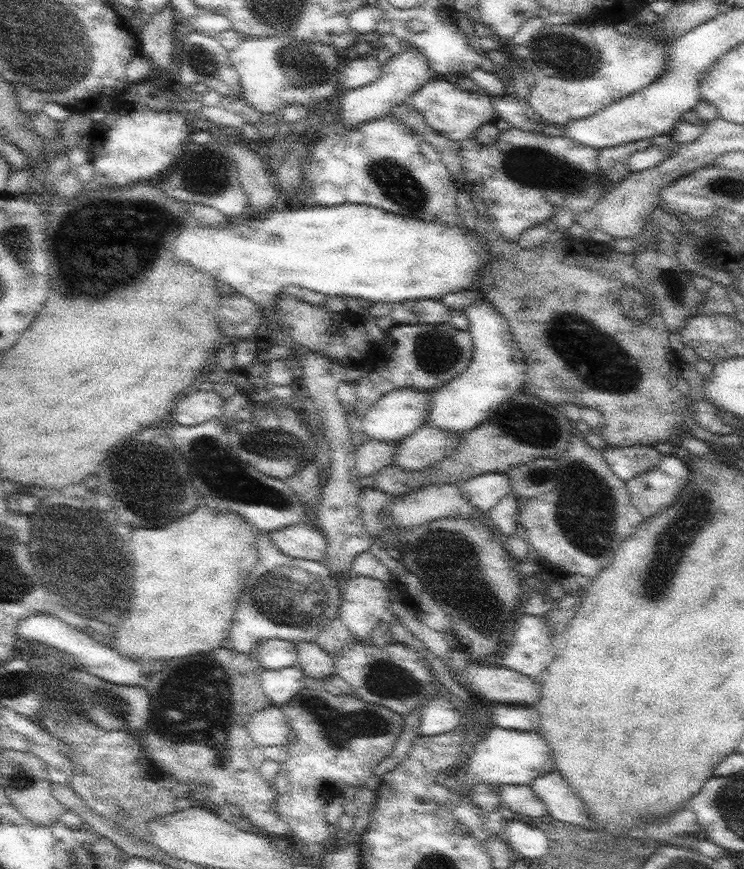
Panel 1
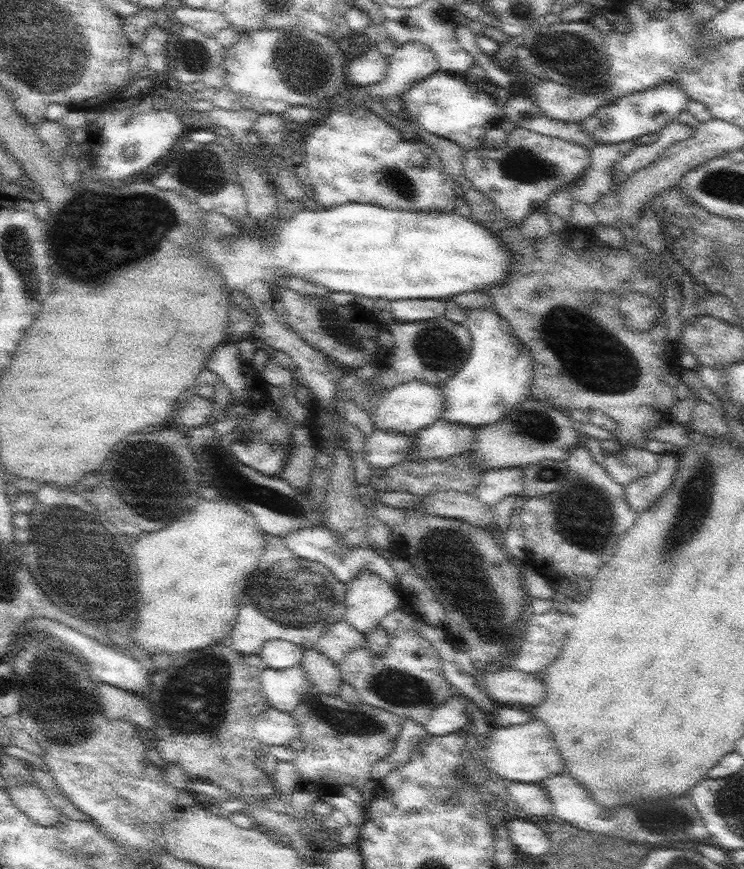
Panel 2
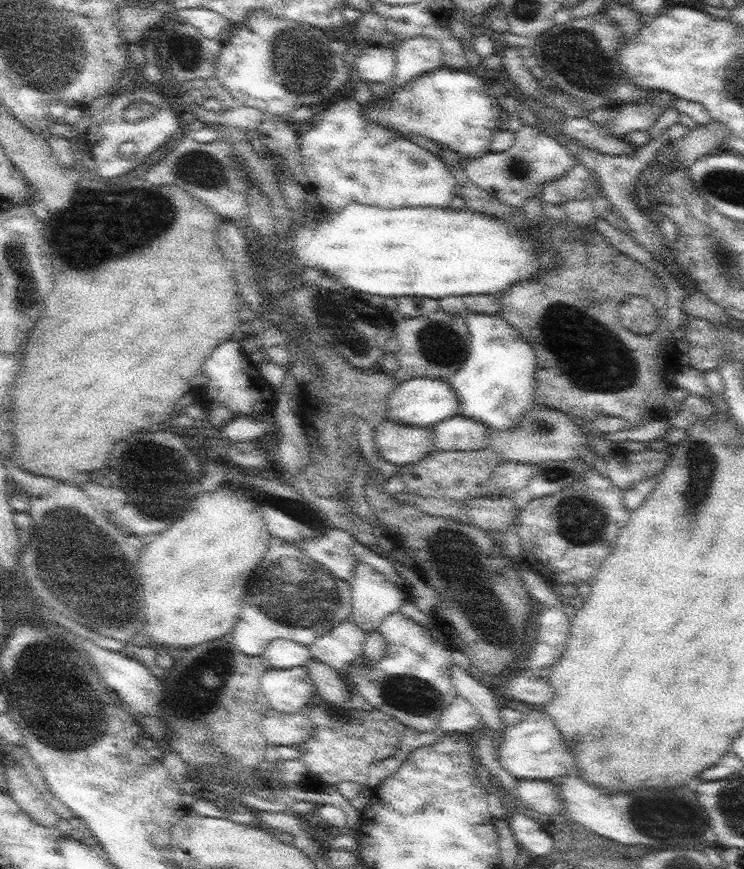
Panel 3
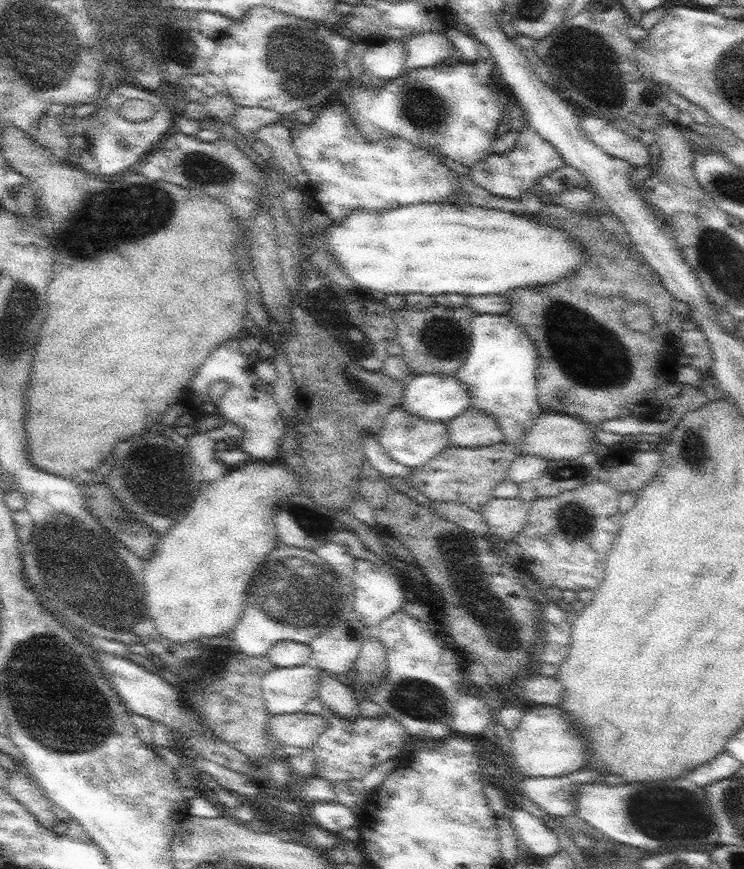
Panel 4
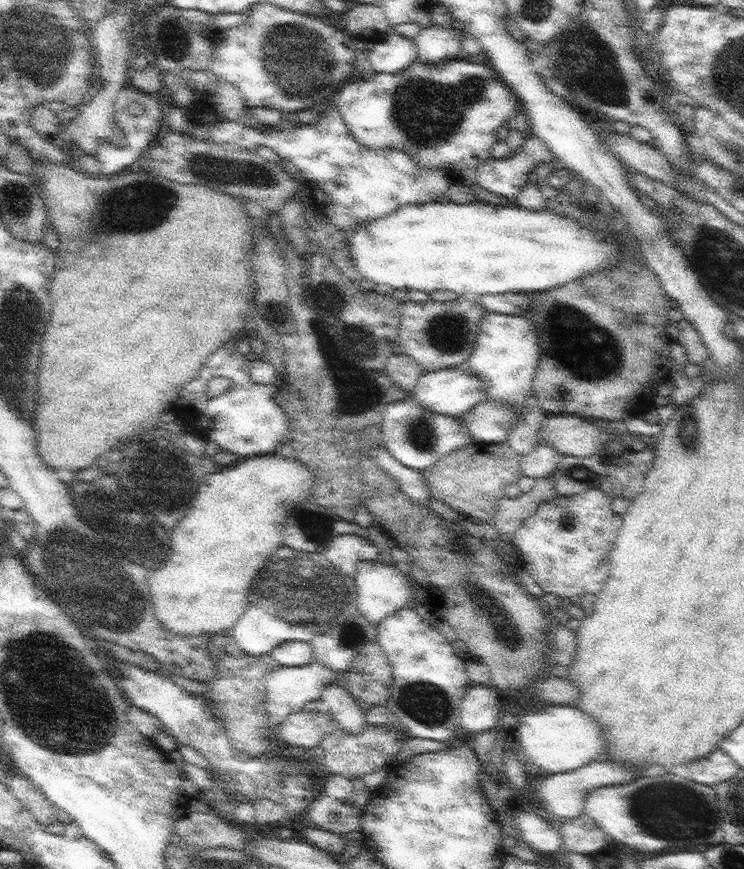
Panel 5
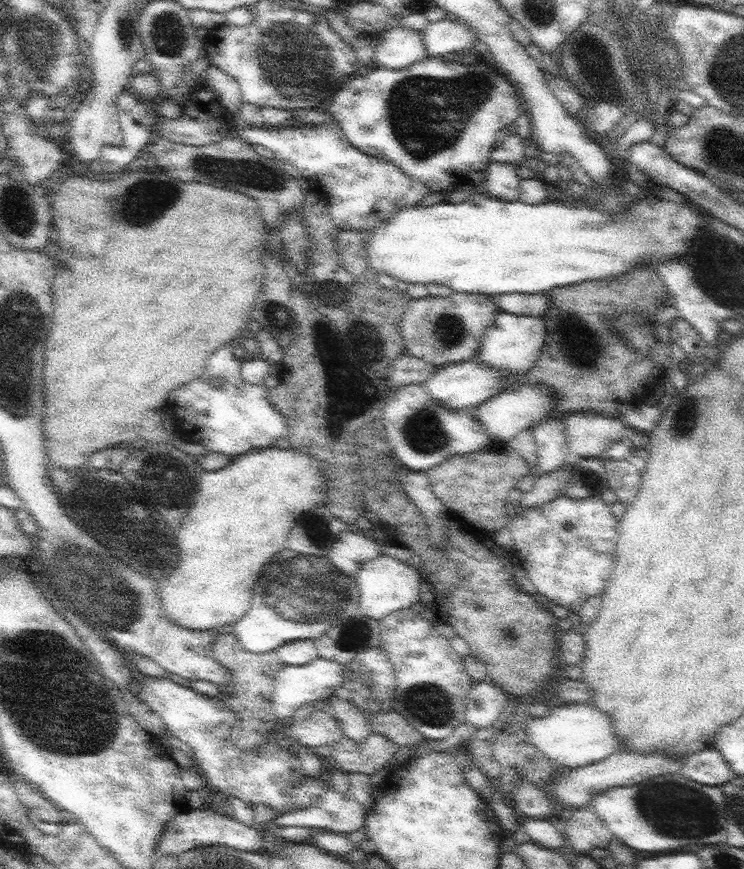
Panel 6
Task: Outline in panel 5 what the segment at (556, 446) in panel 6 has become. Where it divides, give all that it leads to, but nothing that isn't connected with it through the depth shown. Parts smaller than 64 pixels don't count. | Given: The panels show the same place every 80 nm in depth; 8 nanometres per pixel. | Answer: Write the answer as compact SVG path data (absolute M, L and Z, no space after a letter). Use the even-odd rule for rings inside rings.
M540 439L537 447L530 453L521 457L523 476L544 478L550 476L562 460L563 452L559 451L552 443Z

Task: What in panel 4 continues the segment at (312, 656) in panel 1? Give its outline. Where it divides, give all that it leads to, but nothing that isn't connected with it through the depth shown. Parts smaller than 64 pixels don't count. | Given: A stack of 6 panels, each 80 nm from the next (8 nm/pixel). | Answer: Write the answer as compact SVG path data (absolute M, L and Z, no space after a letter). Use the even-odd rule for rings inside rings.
M321 670L317 696L334 714L348 720L360 718L361 713L358 710L358 702L355 696L356 690L332 676L333 673L328 670Z

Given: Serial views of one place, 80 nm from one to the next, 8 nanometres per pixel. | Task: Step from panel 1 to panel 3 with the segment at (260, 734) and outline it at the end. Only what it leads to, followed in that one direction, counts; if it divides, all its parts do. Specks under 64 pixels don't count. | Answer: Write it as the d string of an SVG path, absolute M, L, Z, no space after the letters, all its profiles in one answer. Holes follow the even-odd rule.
M270 709L261 722L268 744L296 746L306 744L312 734L312 720L302 712L286 714Z

